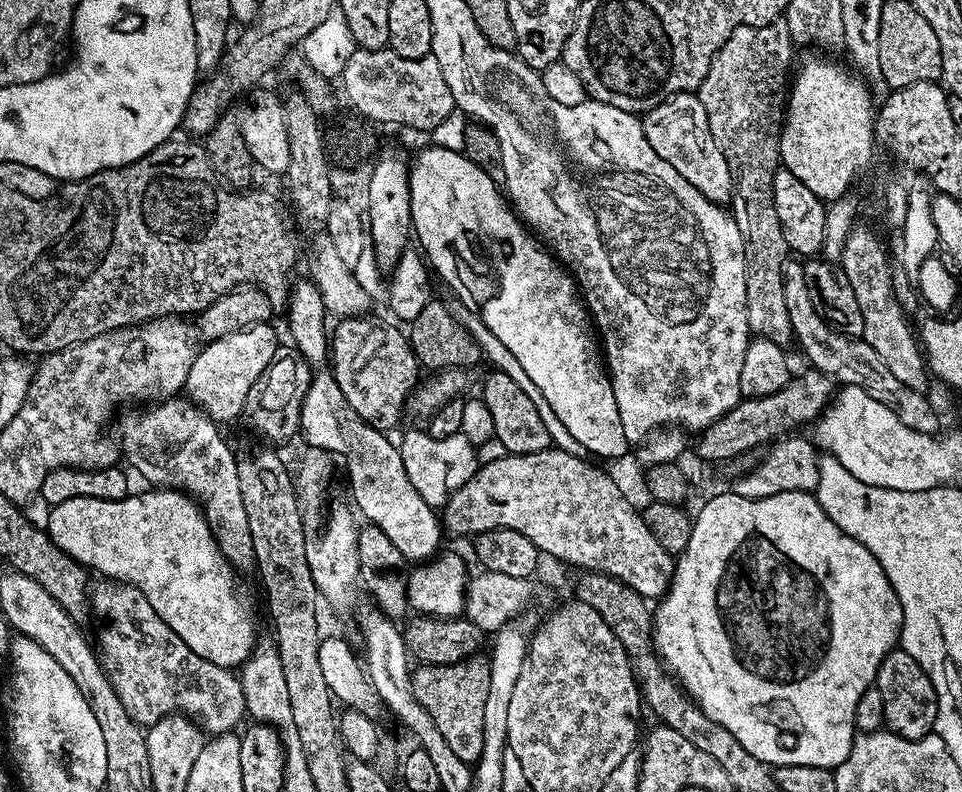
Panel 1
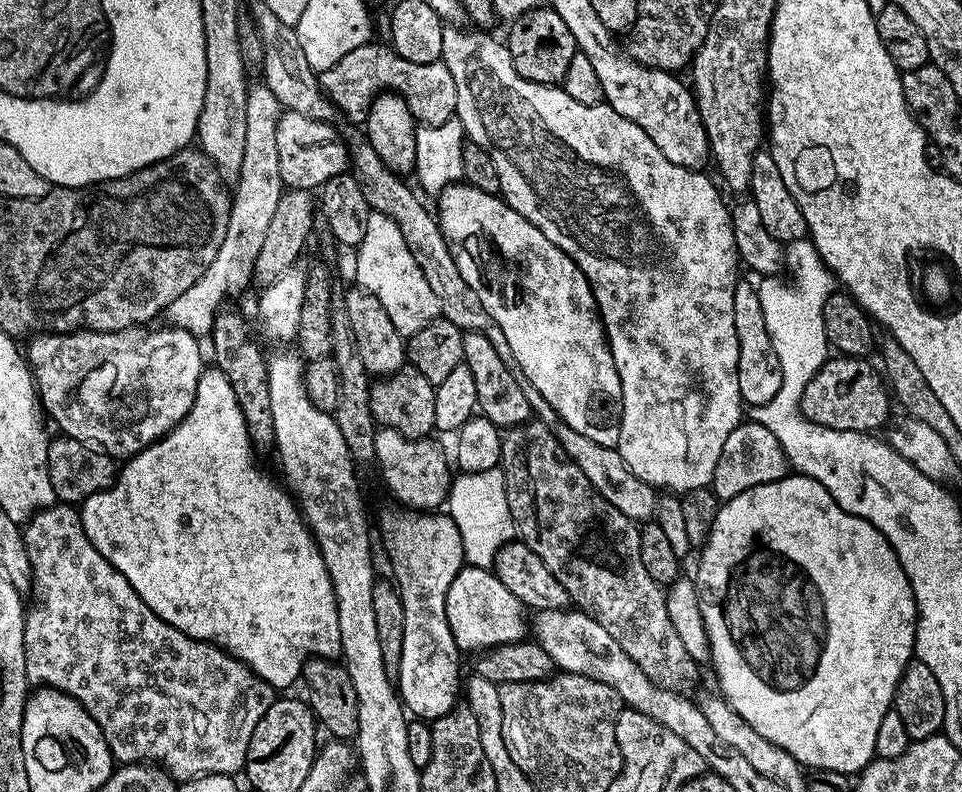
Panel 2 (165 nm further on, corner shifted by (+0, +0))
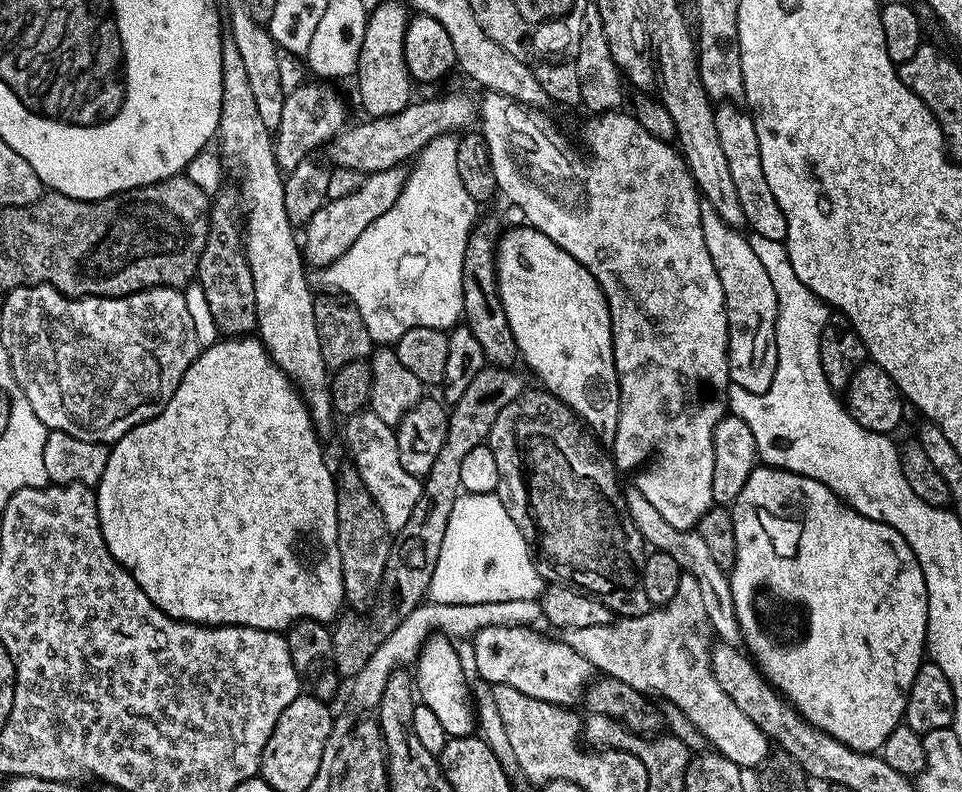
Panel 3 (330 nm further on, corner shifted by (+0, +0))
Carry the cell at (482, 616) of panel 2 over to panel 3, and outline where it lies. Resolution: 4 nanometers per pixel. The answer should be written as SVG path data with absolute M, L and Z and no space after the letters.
M518 625L506 626L486 626L480 629L471 637L472 656L476 659L476 672L481 681L493 686L512 686L521 694L526 694L530 698L541 699L542 702L559 704L563 708L571 709L583 701L590 685L594 680L594 669L582 654L574 654L570 646L564 644L563 639L547 640L544 636L536 633L535 627L520 627Z

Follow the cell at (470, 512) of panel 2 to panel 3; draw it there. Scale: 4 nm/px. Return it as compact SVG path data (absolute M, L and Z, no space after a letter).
M473 492L461 493L461 496L454 502L454 507L450 512L450 519L447 522L445 537L442 540L442 549L438 554L437 565L434 575L430 580L428 587L429 599L440 604L482 604L490 602L508 602L508 600L538 600L546 590L546 581L544 577L536 572L533 564L531 553L525 542L525 531L516 524L513 519L513 513L504 509L504 504L500 502L500 498L495 493L487 492L486 494L474 494Z

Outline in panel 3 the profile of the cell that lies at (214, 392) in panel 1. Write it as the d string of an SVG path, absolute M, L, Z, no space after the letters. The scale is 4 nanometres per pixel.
M404 166L369 172L365 175L362 186L354 190L354 194L346 194L346 198L334 198L323 204L314 214L314 218L310 218L310 222L302 228L302 255L305 261L311 267L313 264L316 270L323 270L342 258L342 254L346 254L346 250L350 250L350 246L358 242L358 234L362 234L366 226L382 218L382 214L386 214L386 210L390 210L390 206L398 202L398 194L408 180L408 173L409 169Z

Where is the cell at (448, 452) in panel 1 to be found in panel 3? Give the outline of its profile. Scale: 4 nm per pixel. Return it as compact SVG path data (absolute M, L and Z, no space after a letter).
M371 410L355 412L343 421L344 440L348 443L348 452L351 463L355 464L360 472L362 482L370 490L378 510L382 510L382 518L386 522L389 533L399 532L402 526L406 526L414 506L418 506L421 477L410 474L402 466L400 451L396 441L396 433L393 425L382 422L378 414Z

